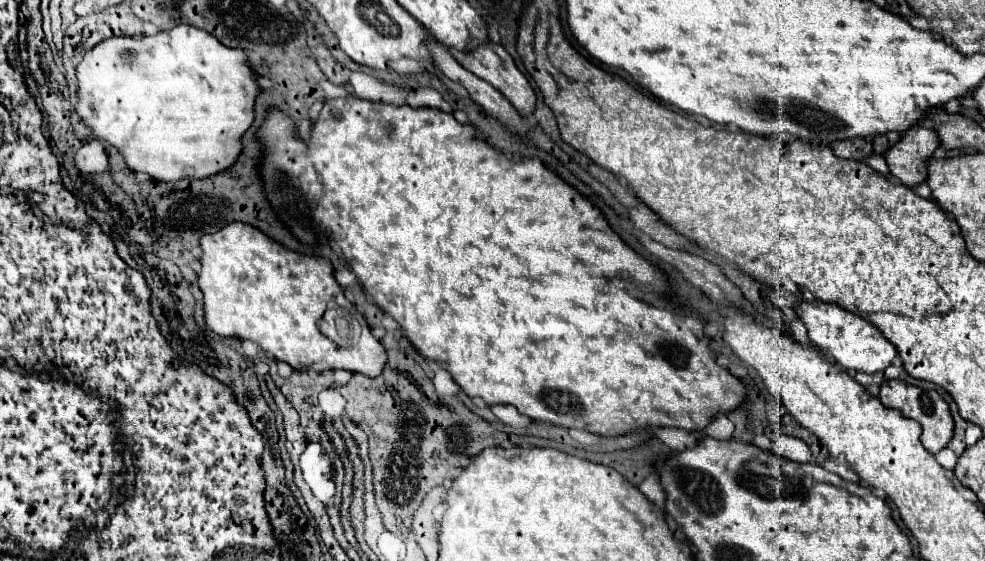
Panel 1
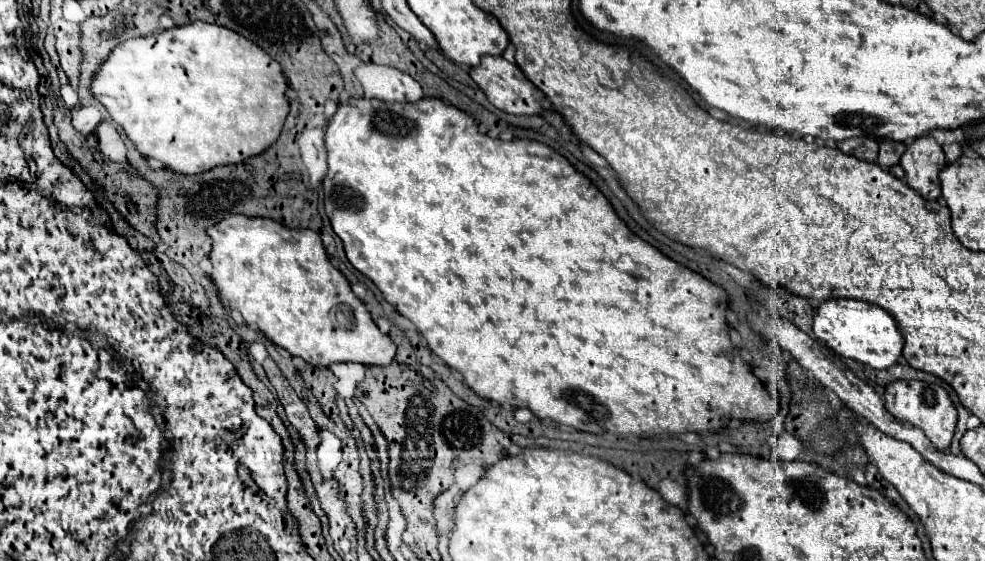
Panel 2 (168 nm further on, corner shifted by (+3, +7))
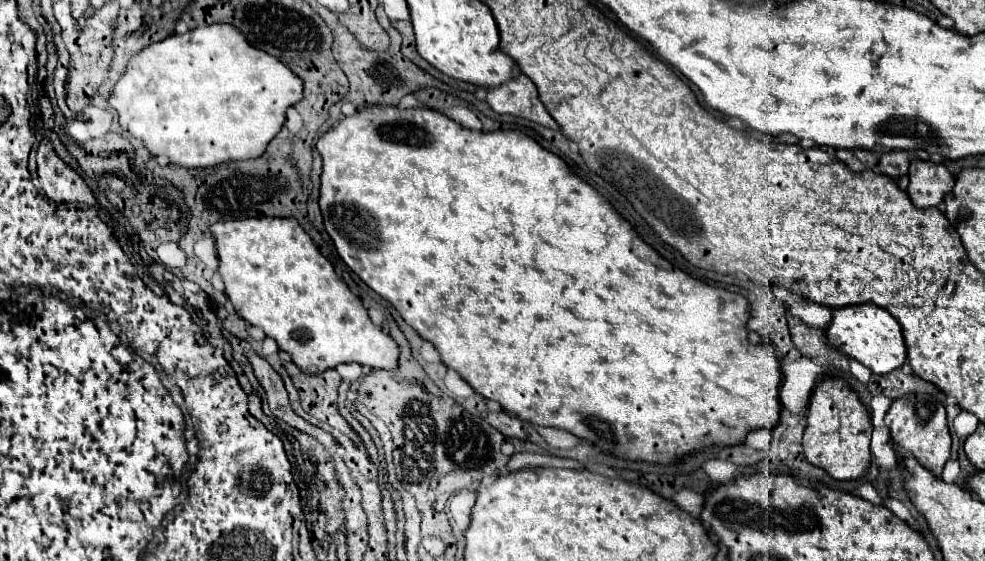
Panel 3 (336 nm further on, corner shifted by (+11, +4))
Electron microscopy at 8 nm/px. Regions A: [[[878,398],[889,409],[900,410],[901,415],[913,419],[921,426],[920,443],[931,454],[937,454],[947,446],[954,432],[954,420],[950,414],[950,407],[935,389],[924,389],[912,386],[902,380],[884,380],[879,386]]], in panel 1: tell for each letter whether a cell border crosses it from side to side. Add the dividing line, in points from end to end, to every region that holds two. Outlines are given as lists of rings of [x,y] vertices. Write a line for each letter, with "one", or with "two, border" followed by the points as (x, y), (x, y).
A: one

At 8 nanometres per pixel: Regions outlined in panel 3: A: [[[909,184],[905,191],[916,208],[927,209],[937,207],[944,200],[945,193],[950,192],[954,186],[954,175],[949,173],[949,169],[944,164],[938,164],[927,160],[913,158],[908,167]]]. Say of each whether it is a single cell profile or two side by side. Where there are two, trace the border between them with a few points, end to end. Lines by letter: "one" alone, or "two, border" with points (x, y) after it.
A: one

